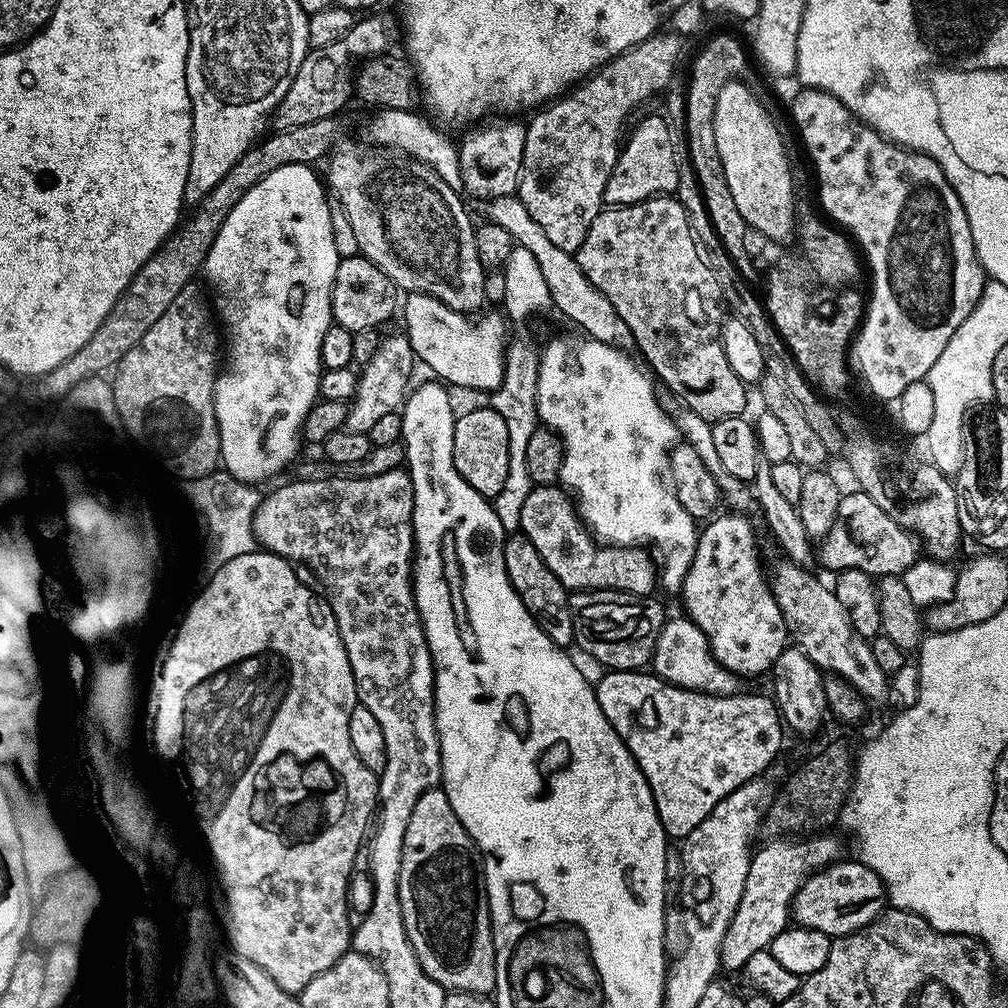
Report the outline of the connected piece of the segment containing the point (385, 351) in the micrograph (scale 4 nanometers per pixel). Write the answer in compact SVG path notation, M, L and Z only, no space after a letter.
M385 335L381 339L378 354L374 354L374 358L370 358L370 362L363 365L359 373L356 395L352 397L348 410L347 431L368 433L370 426L376 425L385 414L397 411L410 391L410 385L413 383L412 367L417 367L417 364L416 355L407 335Z

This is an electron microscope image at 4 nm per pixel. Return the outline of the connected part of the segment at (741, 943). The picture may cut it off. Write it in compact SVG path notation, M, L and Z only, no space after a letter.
M812 834L807 838L772 838L767 841L769 844L762 845L761 843L753 851L750 874L746 874L746 886L742 890L742 902L738 902L738 910L734 910L732 924L726 930L726 938L722 940L721 969L729 968L730 971L739 973L746 966L746 962L750 962L753 954L771 949L774 938L778 938L778 934L782 934L784 929L789 927L792 900L800 893L810 873L813 870L823 870L829 864L834 864L841 859L842 852L840 852L839 842L828 835L832 834Z

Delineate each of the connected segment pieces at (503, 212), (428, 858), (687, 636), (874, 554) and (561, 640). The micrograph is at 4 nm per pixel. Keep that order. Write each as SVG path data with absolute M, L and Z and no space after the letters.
M519 195L489 200L486 208L488 208L487 219L491 223L502 226L502 230L509 232L517 245L525 247L534 254L534 259L538 261L542 274L546 278L553 309L560 311L570 323L577 324L584 331L581 333L585 337L612 344L615 348L628 350L633 347L634 341L630 334L630 326L622 322L622 317L618 314L618 310L614 310L610 298L606 298L606 294L602 294L602 290L598 290L598 286L594 286L594 282L590 282L590 278L582 274L582 266L578 266L573 253L558 250L558 246L550 242L550 237L544 233L542 226L538 226L538 222L530 218L530 210L526 210Z
M443 787L432 788L418 800L414 814L410 816L410 822L406 826L406 838L402 848L402 862L400 863L400 905L402 906L402 918L406 922L406 934L410 938L410 944L414 946L414 954L434 978L448 992L473 992L487 996L495 993L496 990L496 934L492 930L492 919L490 918L490 902L488 901L488 891L486 890L486 874L484 873L484 854L480 847L470 838L466 826L458 822L458 814L454 814L454 806L450 806L450 798L446 798Z
M679 615L673 620L672 617L665 619L652 655L651 671L667 684L691 692L705 692L711 696L737 695L741 691L741 677L735 676L730 670L726 670L726 666L719 664L708 645L706 634L702 634L702 630L698 630L698 626L687 615Z
M852 490L852 493L841 495L840 509L836 515L834 526L830 534L826 534L824 539L818 544L818 560L825 564L826 567L832 568L833 573L845 572L847 568L857 568L863 572L868 572L873 578L882 576L902 577L908 567L914 566L916 560L921 559L922 544L919 539L908 529L894 522L886 510L881 510L874 506L874 502L864 492Z
M512 534L505 539L504 557L510 582L518 598L522 598L526 610L530 610L530 614L538 622L540 629L557 646L571 645L575 641L576 631L569 589L564 588L562 582L558 582L558 578L554 576L554 570L546 566L546 562L542 560L542 554L538 554L538 550L523 534Z

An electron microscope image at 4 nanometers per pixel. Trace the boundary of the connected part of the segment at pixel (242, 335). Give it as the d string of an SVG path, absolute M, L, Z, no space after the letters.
M306 164L278 166L278 170L270 170L270 174L266 174L256 185L251 186L245 196L241 198L241 201L230 210L229 216L222 222L222 226L218 230L202 265L203 274L208 275L210 283L216 284L216 292L220 295L217 300L214 300L215 315L218 317L222 328L222 323L224 323L224 328L228 331L228 340L226 336L226 355L222 360L222 371L217 375L216 385L214 386L214 404L220 430L222 468L223 471L227 472L234 479L253 486L260 486L263 480L268 480L271 476L278 475L295 458L296 451L299 450L300 444L302 445L302 429L306 418L313 406L321 399L320 378L322 365L320 362L320 351L322 350L322 342L326 338L328 329L334 323L332 319L332 287L334 286L334 278L342 257L340 257L338 250L334 246L334 230L332 229L334 219L334 213L332 213L333 205L330 203L329 193L326 191L321 177L320 180L316 177L316 170L315 167Z

